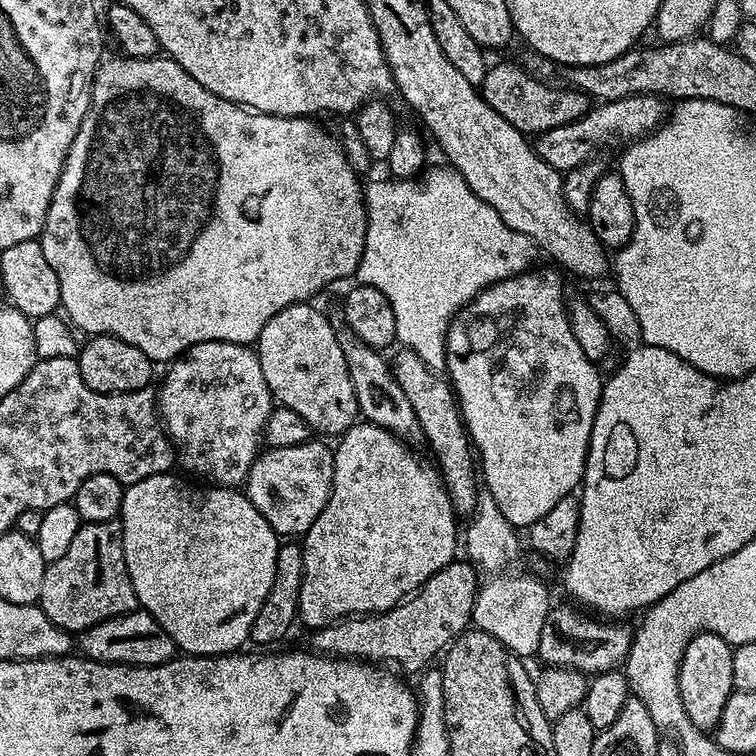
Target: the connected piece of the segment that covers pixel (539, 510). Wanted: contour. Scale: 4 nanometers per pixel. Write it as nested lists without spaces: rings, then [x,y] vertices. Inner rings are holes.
[[[536,271],[521,272],[518,276],[484,288],[456,313],[452,327],[448,330],[448,350],[451,355],[446,360],[446,376],[456,394],[460,415],[464,418],[464,426],[468,429],[475,453],[478,455],[483,487],[494,498],[494,502],[498,502],[498,510],[502,510],[506,522],[510,522],[517,530],[531,529],[532,524],[538,522],[538,518],[546,518],[546,514],[550,514],[550,510],[554,510],[554,506],[558,506],[562,498],[573,495],[579,489],[588,461],[588,447],[602,387],[602,375],[600,376],[599,370],[596,369],[599,367],[593,360],[586,358],[582,346],[578,346],[578,341],[574,338],[574,330],[570,330],[564,284],[560,281],[561,273]]]

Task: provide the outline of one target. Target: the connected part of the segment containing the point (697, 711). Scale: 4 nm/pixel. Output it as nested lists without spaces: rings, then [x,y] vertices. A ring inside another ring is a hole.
[[[703,632],[692,639],[690,646],[686,646],[686,654],[682,654],[678,674],[680,705],[686,714],[690,714],[690,722],[702,730],[715,729],[716,723],[722,718],[722,710],[726,710],[726,702],[734,691],[732,649],[733,645],[718,638],[718,634]]]

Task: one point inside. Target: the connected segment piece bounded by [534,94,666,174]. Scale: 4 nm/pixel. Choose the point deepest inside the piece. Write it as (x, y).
(564, 148)

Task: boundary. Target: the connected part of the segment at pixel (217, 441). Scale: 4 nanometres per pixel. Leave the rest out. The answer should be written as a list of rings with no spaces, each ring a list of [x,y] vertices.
[[[215,340],[214,342],[202,342],[201,344],[194,345],[193,348],[189,348],[188,351],[171,361],[167,365],[167,368],[168,373],[165,374],[160,388],[158,387],[158,411],[164,425],[164,430],[168,433],[168,438],[172,442],[179,467],[182,466],[186,471],[193,472],[196,476],[201,476],[204,479],[201,481],[207,482],[209,485],[221,488],[240,488],[247,481],[250,466],[256,461],[256,457],[262,451],[264,427],[274,407],[272,391],[266,386],[266,378],[262,375],[262,362],[259,356],[256,355],[249,345],[231,344],[230,342]]]

